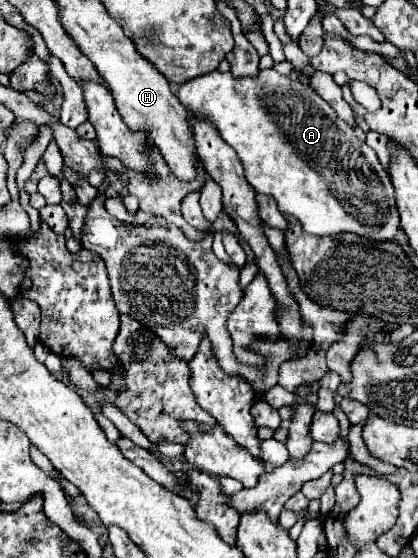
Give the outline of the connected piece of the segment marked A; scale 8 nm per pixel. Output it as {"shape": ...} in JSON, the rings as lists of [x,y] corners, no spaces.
{"shape":[[[264,69],[256,77],[234,77],[234,75],[230,75],[230,71],[228,73],[214,71],[214,73],[208,73],[208,75],[202,75],[202,77],[194,77],[194,81],[182,83],[178,87],[178,99],[190,113],[194,113],[194,117],[210,119],[210,123],[218,129],[220,137],[238,153],[238,157],[240,157],[240,161],[244,165],[246,179],[254,187],[254,191],[264,193],[264,195],[272,195],[276,199],[276,203],[278,203],[278,209],[284,215],[296,217],[302,223],[306,233],[312,233],[312,235],[336,235],[336,233],[342,233],[342,231],[352,231],[352,233],[358,233],[358,235],[364,235],[364,237],[376,239],[376,241],[388,241],[388,239],[396,237],[400,219],[398,219],[396,201],[394,201],[394,185],[390,181],[390,175],[380,165],[376,151],[372,147],[368,147],[364,141],[360,141],[354,135],[354,129],[346,121],[342,121],[334,113],[334,109],[310,85],[300,83],[296,75],[280,75],[276,69]]]}

